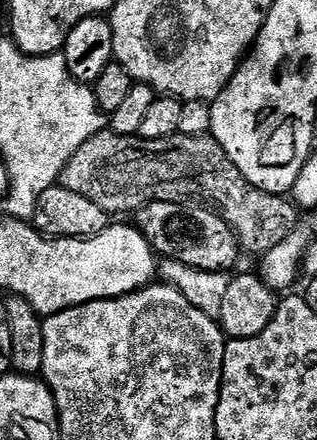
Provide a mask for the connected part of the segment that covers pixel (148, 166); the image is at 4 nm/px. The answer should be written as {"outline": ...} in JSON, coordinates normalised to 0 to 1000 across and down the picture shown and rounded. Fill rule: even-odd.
{"outline":[[[328,293],[312,298],[211,368],[205,384],[186,395],[186,416],[230,439],[256,439],[256,448],[281,448],[293,466],[319,466],[353,491],[388,489],[397,480],[432,484],[457,466],[521,457],[524,461],[596,461],[650,470],[697,489],[738,530],[757,564],[770,573],[795,570],[804,584],[823,584],[861,557],[934,523],[931,480],[937,470],[915,450],[836,439],[811,430],[735,375],[735,366],[697,339],[675,307],[536,307],[505,316],[445,316],[435,307],[372,307],[366,298]]]}

